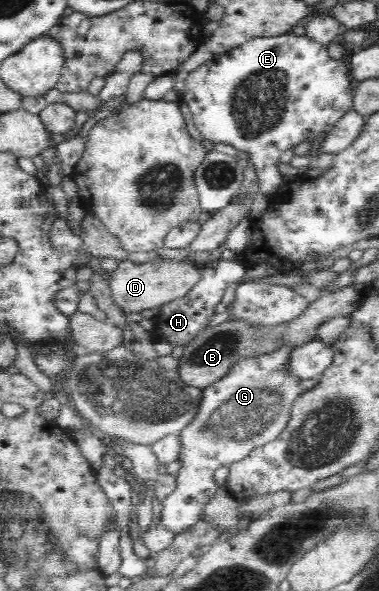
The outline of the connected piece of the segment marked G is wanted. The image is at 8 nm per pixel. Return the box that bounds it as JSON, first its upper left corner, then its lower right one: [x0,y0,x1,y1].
[158,348,302,534]

